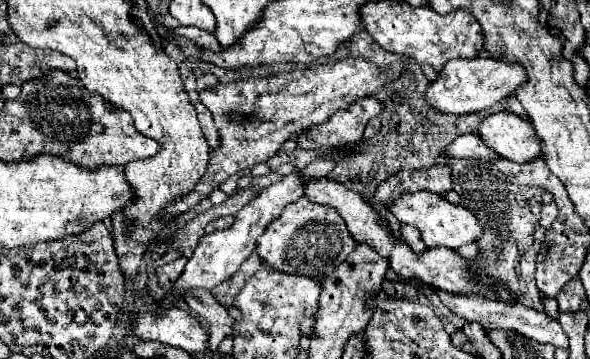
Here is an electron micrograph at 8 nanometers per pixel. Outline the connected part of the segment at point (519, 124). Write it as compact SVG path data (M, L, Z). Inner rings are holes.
M506 110L484 118L478 136L498 156L512 162L522 164L540 156L540 140L536 138L532 124Z

